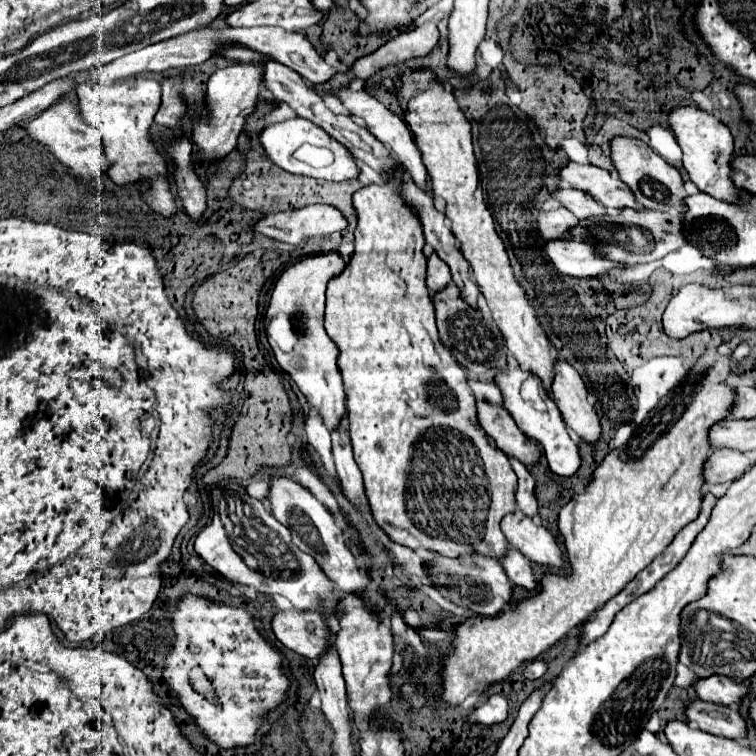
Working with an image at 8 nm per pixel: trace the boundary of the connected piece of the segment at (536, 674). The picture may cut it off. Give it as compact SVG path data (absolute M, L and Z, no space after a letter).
M532 661L530 665L526 665L526 671L524 671L524 677L526 679L540 679L546 671L546 663L544 661Z

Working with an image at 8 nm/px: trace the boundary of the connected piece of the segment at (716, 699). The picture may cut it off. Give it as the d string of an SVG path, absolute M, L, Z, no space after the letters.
M710 675L694 681L694 693L702 701L732 705L732 703L740 703L740 699L748 693L748 689L724 675Z

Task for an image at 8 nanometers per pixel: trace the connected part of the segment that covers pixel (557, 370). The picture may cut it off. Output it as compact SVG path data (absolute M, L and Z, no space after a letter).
M562 359L554 361L554 381L550 393L564 417L564 423L570 425L580 439L596 443L600 437L600 423L594 407L586 399L586 385L570 363Z

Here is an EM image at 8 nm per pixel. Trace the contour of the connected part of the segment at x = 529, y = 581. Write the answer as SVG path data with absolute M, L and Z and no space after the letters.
M508 549L504 553L504 557L500 557L500 565L504 567L506 575L516 583L522 585L526 589L534 589L536 587L536 577L532 573L532 567L528 563L528 559L516 551L516 549Z

